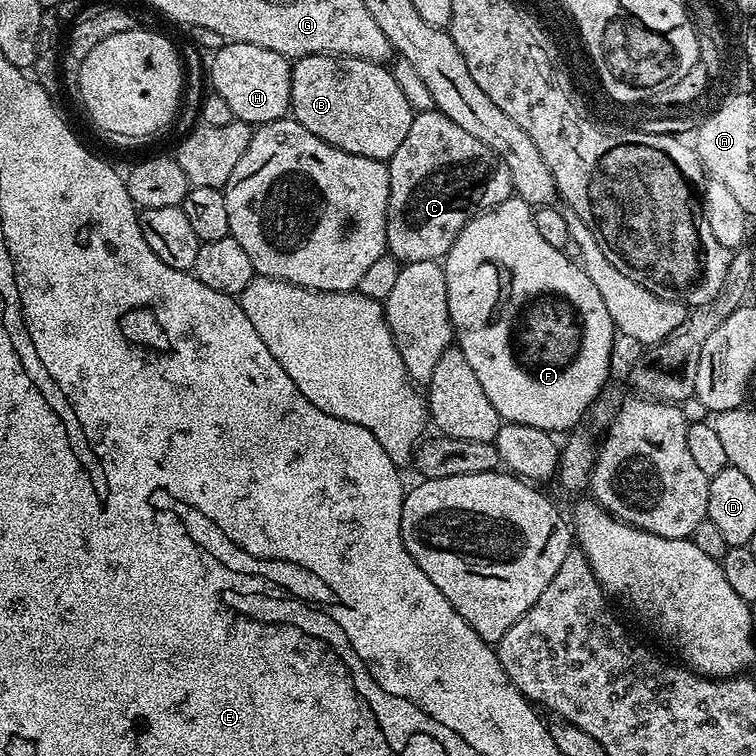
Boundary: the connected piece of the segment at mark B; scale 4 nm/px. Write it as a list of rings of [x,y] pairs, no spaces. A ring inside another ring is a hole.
[[[314,54],[299,57],[292,64],[290,98],[291,115],[302,126],[306,126],[310,134],[322,138],[338,150],[346,150],[362,158],[374,158],[385,162],[394,154],[394,150],[398,150],[398,146],[402,146],[402,138],[406,138],[414,115],[414,110],[406,94],[402,94],[402,86],[398,86],[396,73],[391,67],[353,56]]]

